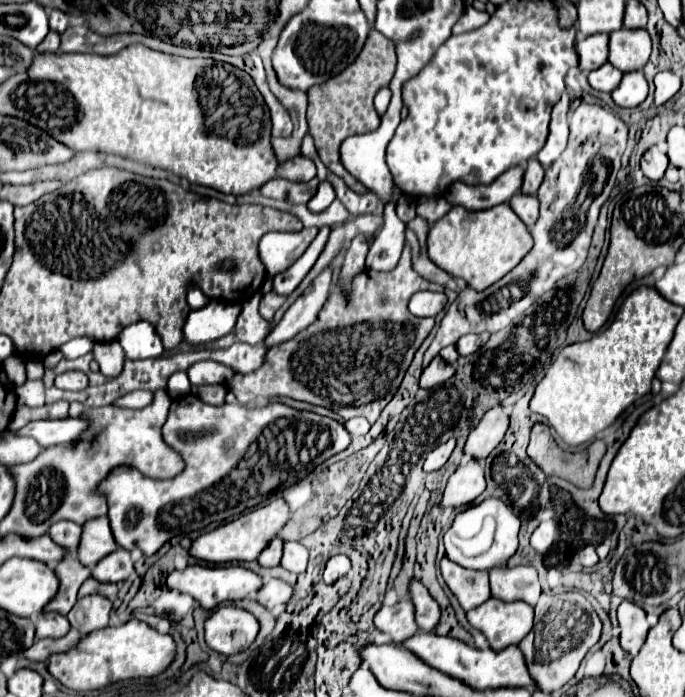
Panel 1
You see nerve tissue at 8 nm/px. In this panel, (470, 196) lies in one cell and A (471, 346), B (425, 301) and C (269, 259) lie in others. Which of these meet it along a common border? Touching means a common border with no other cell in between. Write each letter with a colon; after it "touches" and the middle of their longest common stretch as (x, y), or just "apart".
A: apart
B: apart
C: apart

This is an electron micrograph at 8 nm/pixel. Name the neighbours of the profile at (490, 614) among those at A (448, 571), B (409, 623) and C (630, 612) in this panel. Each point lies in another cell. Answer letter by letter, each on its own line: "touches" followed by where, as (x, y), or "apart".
A: touches (478, 604)
B: apart
C: apart

